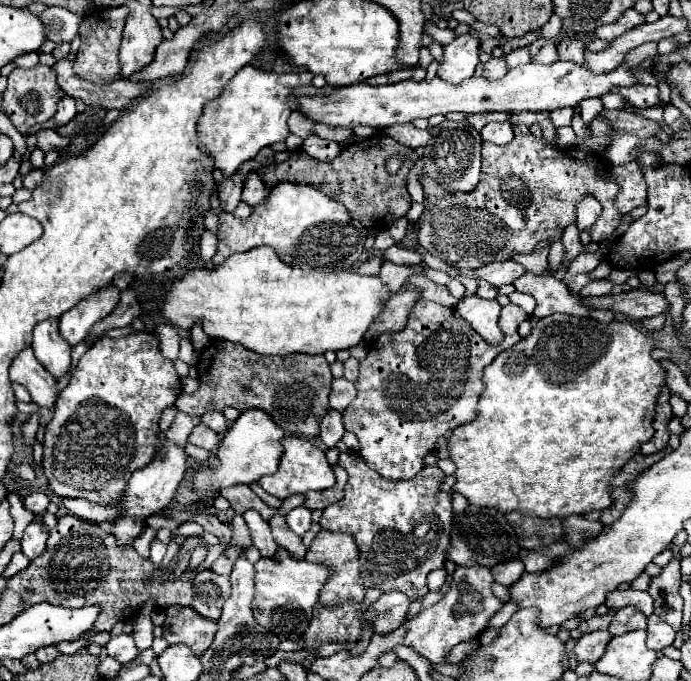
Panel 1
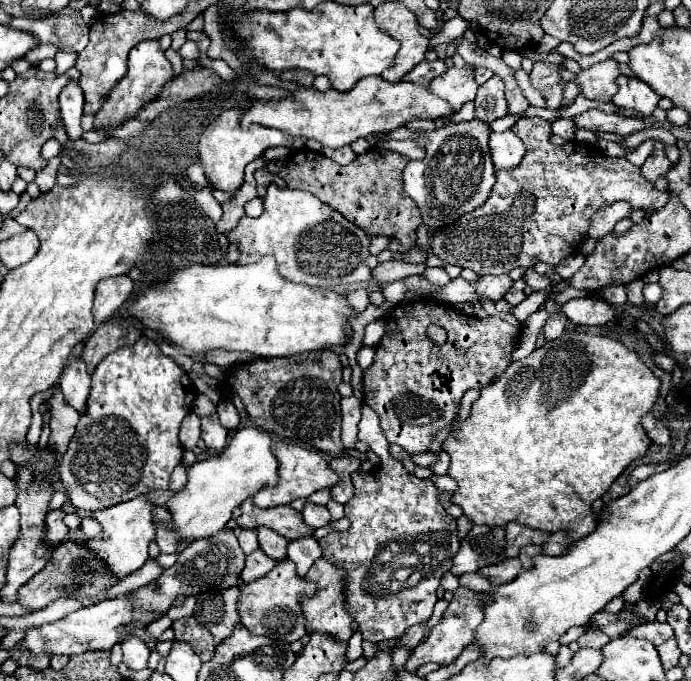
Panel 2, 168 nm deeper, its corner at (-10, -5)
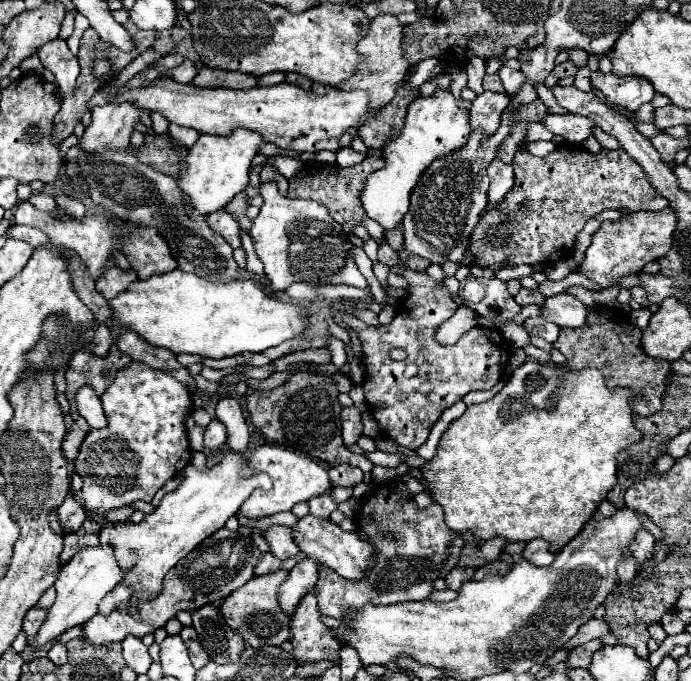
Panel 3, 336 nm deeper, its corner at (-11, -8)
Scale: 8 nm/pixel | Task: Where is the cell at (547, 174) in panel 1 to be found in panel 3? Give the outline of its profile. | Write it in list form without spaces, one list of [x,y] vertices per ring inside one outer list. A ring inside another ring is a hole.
[[[556,148],[552,154],[544,158],[536,158],[530,152],[516,152],[514,156],[514,186],[504,198],[504,204],[492,212],[492,216],[480,216],[480,224],[472,232],[470,250],[476,254],[476,264],[492,268],[500,268],[506,264],[544,264],[544,262],[560,262],[572,256],[576,234],[584,228],[584,224],[598,212],[608,208],[630,208],[634,210],[664,210],[668,200],[664,200],[650,184],[648,178],[632,160],[628,160],[622,148],[608,150],[602,148],[598,154],[590,154],[582,148]]]

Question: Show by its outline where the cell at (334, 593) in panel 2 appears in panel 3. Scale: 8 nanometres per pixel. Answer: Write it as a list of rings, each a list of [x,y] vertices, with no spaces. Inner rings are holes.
[[[308,592],[304,596],[304,602],[296,608],[296,614],[290,624],[290,642],[294,646],[292,656],[296,664],[306,662],[338,662],[340,642],[332,636],[332,632],[322,624],[320,612],[316,608],[316,594]]]

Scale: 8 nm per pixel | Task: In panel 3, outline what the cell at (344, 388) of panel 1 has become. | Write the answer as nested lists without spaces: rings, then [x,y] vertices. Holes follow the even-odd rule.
[[[356,406],[350,408],[342,408],[340,412],[340,420],[342,420],[342,438],[344,444],[356,444],[356,440],[362,436],[362,414]]]

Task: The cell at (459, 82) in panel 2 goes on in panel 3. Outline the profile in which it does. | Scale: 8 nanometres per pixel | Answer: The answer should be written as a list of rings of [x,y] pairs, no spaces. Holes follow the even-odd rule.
[[[440,90],[434,98],[416,98],[408,106],[404,126],[398,136],[390,138],[382,148],[386,166],[368,176],[364,192],[360,194],[366,216],[376,220],[384,230],[394,230],[408,212],[410,194],[424,174],[424,168],[428,168],[436,158],[450,156],[462,148],[468,142],[468,136],[468,112],[458,108],[458,102],[450,90]]]

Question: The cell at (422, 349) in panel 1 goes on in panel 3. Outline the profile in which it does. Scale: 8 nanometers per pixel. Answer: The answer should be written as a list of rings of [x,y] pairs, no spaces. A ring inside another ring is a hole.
[[[406,270],[404,278],[408,280],[410,290],[408,290],[408,296],[402,304],[402,310],[396,314],[396,318],[388,326],[372,328],[372,326],[366,326],[362,320],[354,318],[352,314],[344,314],[344,322],[350,324],[350,328],[354,328],[358,332],[358,338],[362,340],[362,352],[364,352],[364,382],[362,382],[362,388],[364,388],[368,408],[374,414],[380,430],[388,438],[392,438],[396,444],[400,444],[408,450],[418,450],[428,440],[432,424],[440,418],[440,414],[446,408],[450,408],[452,404],[462,400],[472,390],[490,390],[502,378],[502,374],[508,366],[510,346],[502,338],[500,332],[486,330],[486,328],[472,328],[452,346],[438,344],[436,338],[434,338],[436,328],[442,322],[446,322],[458,310],[458,304],[452,300],[452,294],[440,282],[432,280],[424,272]],[[392,348],[406,350],[408,358],[404,362],[390,360],[388,352]]]

